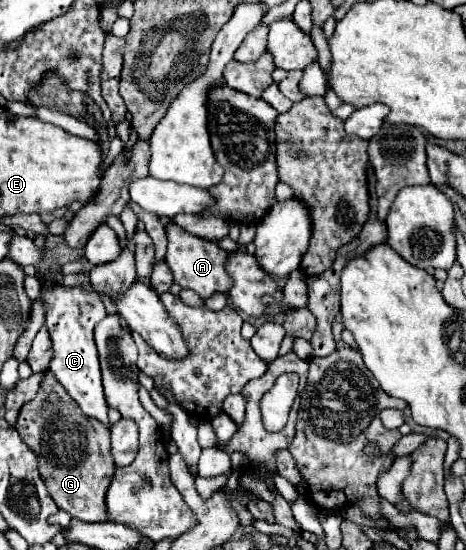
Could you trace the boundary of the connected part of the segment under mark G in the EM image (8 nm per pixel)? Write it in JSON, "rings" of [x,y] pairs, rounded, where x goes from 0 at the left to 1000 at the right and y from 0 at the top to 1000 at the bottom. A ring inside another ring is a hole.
{"rings":[[[107,673],[94,676],[90,702],[73,727],[47,738],[34,782],[43,796],[82,825],[90,873],[124,924],[137,924],[150,938],[176,949],[232,945],[223,898],[227,884],[236,884],[236,865],[245,862],[245,840],[236,833],[236,782],[227,782],[219,767],[176,753],[176,745],[167,745],[167,735],[146,720],[137,702],[116,687]],[[99,709],[120,709],[133,724],[133,738],[124,738],[124,749],[99,745],[99,753],[82,753],[82,738],[90,738]]]}

